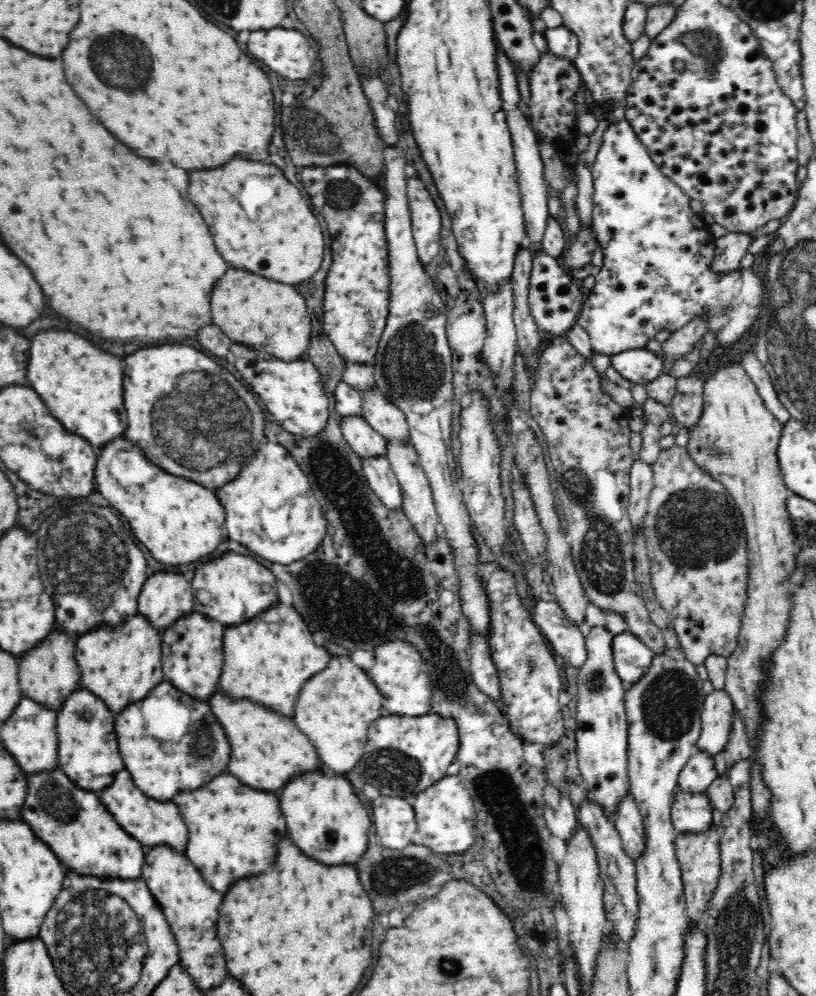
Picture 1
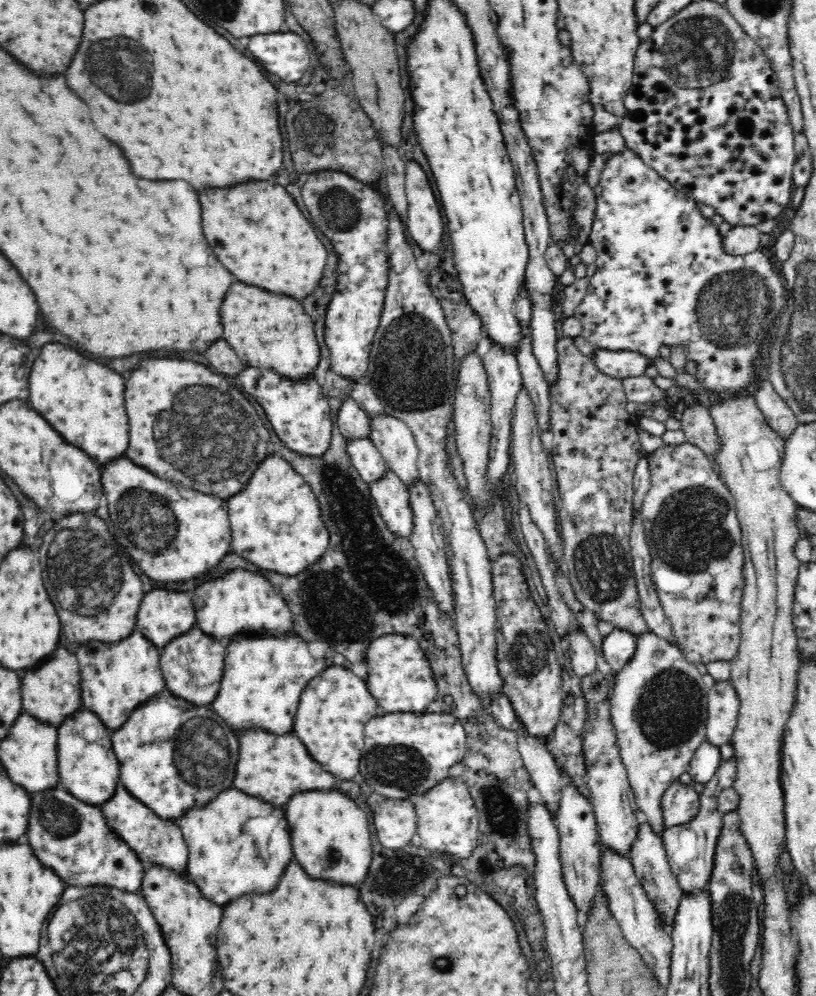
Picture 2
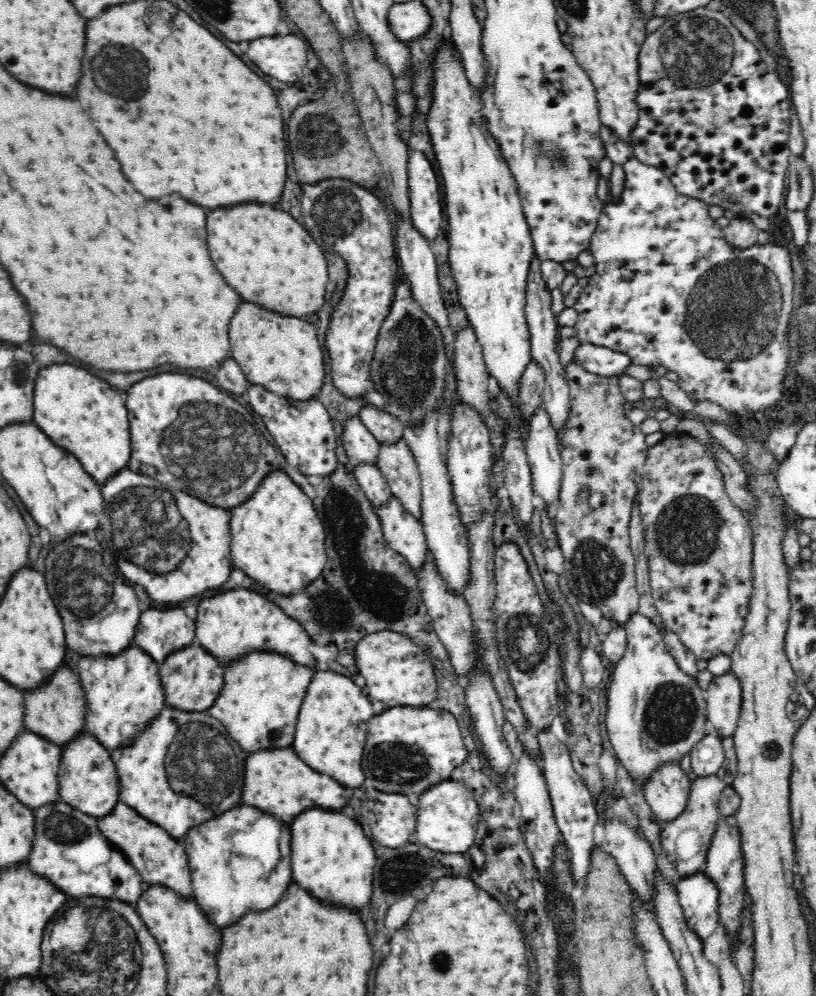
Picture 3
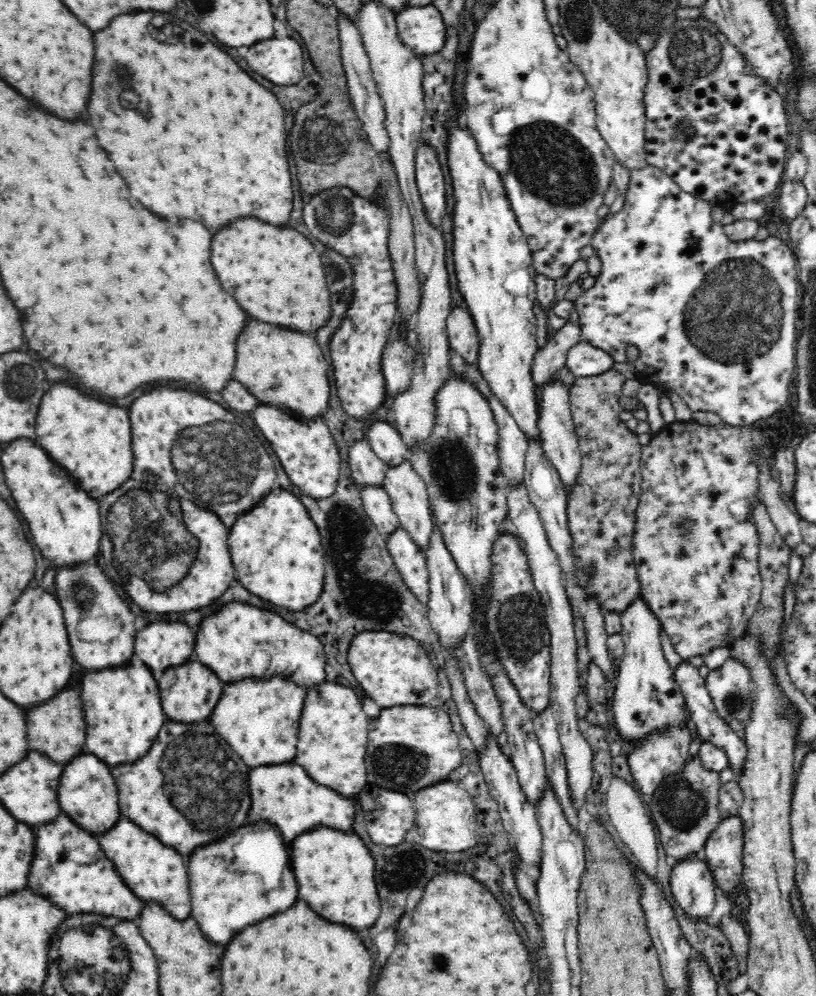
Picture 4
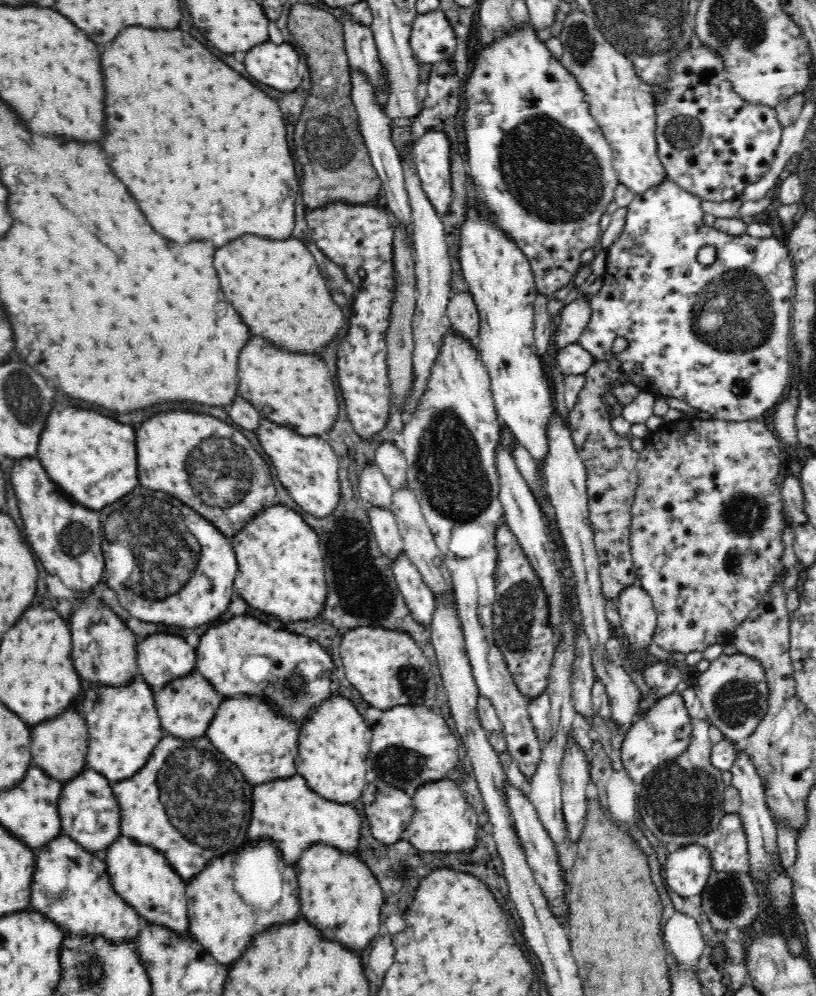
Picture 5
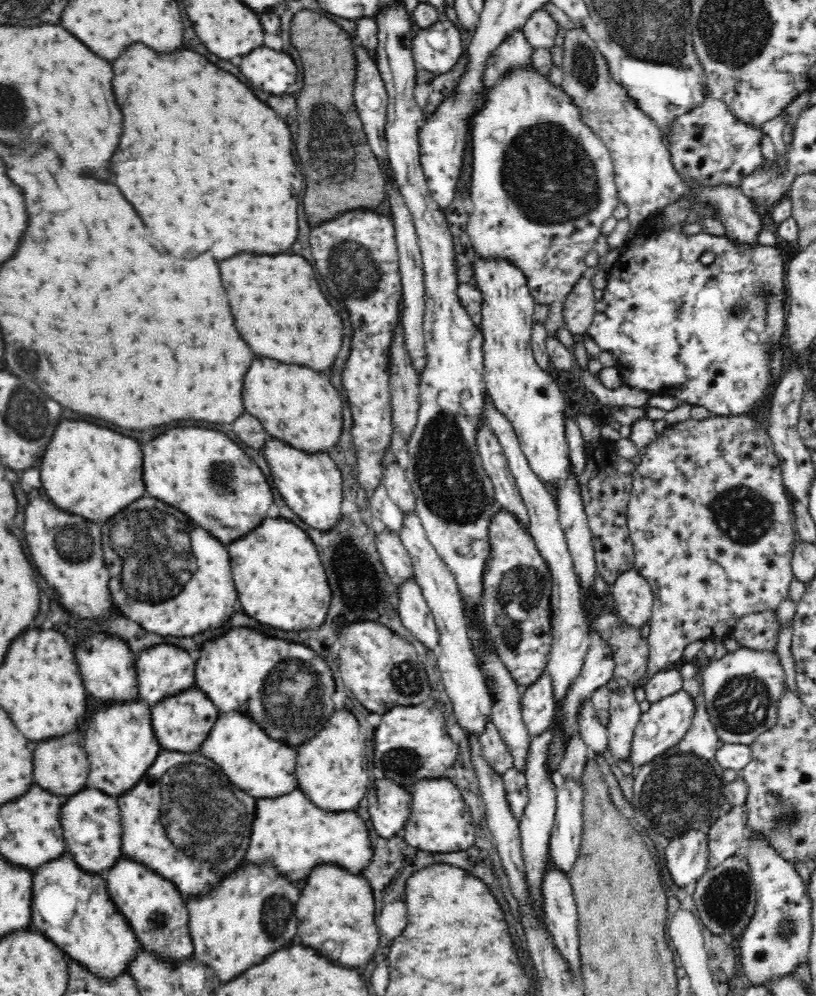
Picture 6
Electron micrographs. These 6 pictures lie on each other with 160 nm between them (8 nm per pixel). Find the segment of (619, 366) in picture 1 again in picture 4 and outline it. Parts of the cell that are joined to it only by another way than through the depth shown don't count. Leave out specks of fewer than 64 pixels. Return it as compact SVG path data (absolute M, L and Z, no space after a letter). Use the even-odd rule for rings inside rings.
M580 342L566 354L565 367L576 377L596 376L612 369L615 363L604 350Z

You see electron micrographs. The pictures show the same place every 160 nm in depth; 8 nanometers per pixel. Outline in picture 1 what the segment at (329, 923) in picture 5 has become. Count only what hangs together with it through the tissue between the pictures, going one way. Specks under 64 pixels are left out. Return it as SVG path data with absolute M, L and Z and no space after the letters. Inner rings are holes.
M308 772L284 786L280 806L286 818L290 840L310 858L326 866L358 864L368 848L370 818L362 801L354 794L348 780L342 777L326 778L322 772Z

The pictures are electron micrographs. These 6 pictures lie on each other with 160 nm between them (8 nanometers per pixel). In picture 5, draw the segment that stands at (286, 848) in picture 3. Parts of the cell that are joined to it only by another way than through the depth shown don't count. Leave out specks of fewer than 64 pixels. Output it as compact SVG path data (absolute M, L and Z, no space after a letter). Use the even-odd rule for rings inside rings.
M262 840L224 858L212 860L204 872L194 876L185 886L189 935L202 944L220 964L230 968L230 964L234 964L244 954L250 940L258 932L298 918L298 888L290 888L296 886L296 880L290 884L290 880L280 876L280 862L278 848L272 842Z

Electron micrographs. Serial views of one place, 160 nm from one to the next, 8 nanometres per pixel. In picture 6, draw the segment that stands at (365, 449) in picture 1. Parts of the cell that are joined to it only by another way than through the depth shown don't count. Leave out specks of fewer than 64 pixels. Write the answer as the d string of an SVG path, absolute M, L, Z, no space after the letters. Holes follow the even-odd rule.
M386 529L377 536L376 544L379 558L394 584L400 586L404 582L414 581L412 559L398 534Z

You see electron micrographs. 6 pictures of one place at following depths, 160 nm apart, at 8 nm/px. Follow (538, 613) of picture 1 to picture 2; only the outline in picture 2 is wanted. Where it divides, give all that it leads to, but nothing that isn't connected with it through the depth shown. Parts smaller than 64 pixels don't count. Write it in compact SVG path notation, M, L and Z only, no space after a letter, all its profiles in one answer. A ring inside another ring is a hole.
M584 631L570 633L563 639L565 648L569 650L572 673L580 678L593 675L597 670L596 650Z

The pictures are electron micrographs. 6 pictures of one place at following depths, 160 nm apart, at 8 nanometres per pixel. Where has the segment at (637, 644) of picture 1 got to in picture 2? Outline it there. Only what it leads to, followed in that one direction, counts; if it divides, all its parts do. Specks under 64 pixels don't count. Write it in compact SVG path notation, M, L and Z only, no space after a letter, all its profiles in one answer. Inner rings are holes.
M614 628L603 638L602 652L613 673L617 673L629 658L632 658L634 648L636 635L624 629Z

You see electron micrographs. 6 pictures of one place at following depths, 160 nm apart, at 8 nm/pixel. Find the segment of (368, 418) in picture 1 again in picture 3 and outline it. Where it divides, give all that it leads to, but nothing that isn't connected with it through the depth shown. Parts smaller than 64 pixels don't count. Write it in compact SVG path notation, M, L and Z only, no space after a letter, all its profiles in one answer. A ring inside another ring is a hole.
M402 438L397 443L384 443L379 450L377 468L386 479L392 496L420 521L421 480L416 459Z

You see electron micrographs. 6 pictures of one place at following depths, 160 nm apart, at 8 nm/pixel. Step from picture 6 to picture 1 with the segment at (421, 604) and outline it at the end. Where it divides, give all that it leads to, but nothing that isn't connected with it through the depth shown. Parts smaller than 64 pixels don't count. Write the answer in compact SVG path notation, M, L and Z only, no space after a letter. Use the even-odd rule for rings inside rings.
M387 456L362 459L363 472L374 494L384 507L403 512L401 486Z

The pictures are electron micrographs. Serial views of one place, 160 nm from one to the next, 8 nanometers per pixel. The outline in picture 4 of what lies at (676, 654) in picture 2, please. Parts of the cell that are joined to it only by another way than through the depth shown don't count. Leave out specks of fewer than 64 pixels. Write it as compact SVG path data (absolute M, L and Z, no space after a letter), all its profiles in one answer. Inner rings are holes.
M638 597L626 606L621 613L622 630L625 653L621 656L620 666L615 676L615 691L613 696L614 722L627 744L630 740L640 740L648 732L656 728L668 728L684 719L684 695L675 681L675 675L662 653L661 622L652 613L648 603ZM656 694L652 700L650 696Z

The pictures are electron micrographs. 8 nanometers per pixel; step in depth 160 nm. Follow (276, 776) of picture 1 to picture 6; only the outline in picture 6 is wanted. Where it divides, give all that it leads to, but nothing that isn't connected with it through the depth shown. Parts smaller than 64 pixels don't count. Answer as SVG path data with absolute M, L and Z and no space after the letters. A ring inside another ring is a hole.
M294 790L280 798L256 800L256 820L252 826L246 860L252 864L272 862L288 880L306 880L314 864L336 864L350 874L360 874L372 860L372 847L366 824L354 812L322 810Z

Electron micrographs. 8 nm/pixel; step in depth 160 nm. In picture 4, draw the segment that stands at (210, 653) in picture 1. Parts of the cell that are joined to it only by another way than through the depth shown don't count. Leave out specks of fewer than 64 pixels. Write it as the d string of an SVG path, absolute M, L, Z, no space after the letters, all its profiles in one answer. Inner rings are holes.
M196 659L180 666L180 668L170 668L159 680L160 704L166 720L174 723L182 722L202 722L209 718L217 702L220 700L224 682L220 682L218 676L209 668L202 666ZM186 664L190 664L186 668Z

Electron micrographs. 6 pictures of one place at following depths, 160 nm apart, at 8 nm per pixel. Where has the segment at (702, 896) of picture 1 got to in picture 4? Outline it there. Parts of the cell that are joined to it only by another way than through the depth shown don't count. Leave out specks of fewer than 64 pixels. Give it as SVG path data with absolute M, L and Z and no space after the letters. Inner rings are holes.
M689 754L682 770L674 776L666 776L652 794L641 796L642 804L649 812L653 825L658 829L660 842L664 844L667 862L674 866L682 858L692 857L704 846L724 817L719 811L719 790L723 783L718 773L708 770L697 756Z

